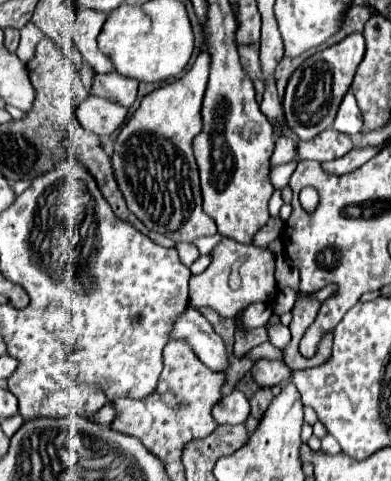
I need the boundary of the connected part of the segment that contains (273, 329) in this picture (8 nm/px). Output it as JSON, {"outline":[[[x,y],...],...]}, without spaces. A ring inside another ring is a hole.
{"outline":[[[268,322],[266,328],[268,328],[268,340],[276,348],[284,348],[290,342],[290,330],[284,324],[280,324],[280,322]]]}

